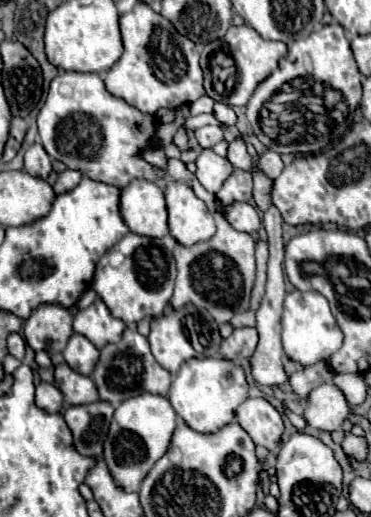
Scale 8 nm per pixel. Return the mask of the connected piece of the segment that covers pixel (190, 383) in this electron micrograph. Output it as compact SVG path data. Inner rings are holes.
M190 358L182 364L176 378L172 380L168 400L176 414L184 422L202 434L212 434L230 424L236 416L236 408L248 398L248 382L244 368L226 358Z

